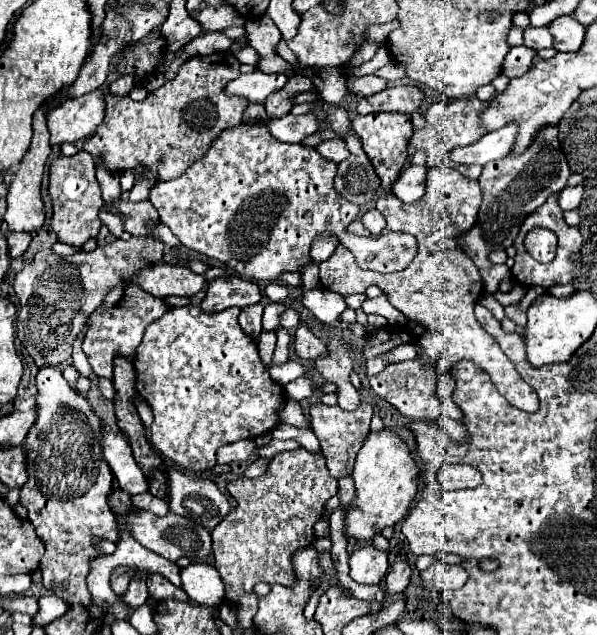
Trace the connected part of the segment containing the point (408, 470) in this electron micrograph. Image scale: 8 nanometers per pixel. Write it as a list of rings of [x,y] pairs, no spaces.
[[[390,429],[380,433],[370,433],[356,455],[356,465],[352,471],[352,479],[356,483],[356,497],[350,505],[342,505],[344,517],[344,535],[356,541],[370,541],[382,529],[398,523],[406,511],[410,501],[418,491],[418,467],[406,447],[406,443],[394,435]]]

